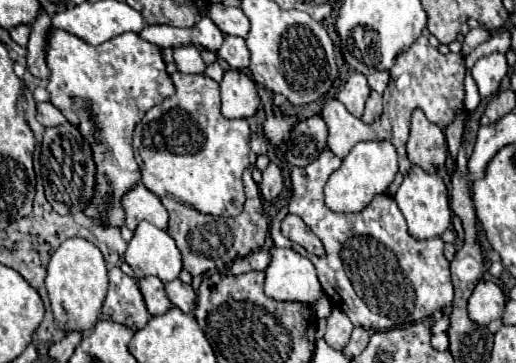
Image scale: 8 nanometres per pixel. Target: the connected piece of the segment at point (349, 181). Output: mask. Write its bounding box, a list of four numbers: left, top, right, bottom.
[324,141,398,213]

